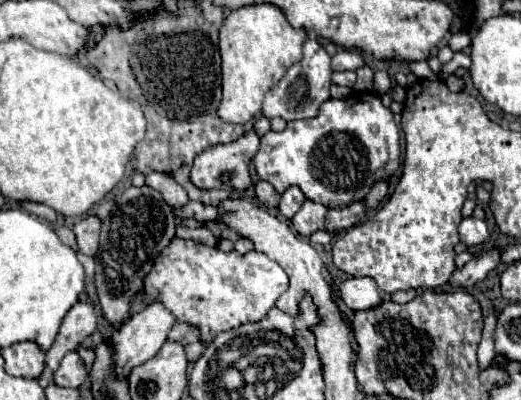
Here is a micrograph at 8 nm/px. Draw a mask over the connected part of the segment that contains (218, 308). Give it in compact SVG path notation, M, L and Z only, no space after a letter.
M173 238L163 248L163 254L155 258L151 274L143 278L143 300L147 304L159 300L175 314L177 322L199 326L201 344L209 346L219 332L263 320L287 286L285 270L261 252L223 252L217 246L205 246L197 240Z

